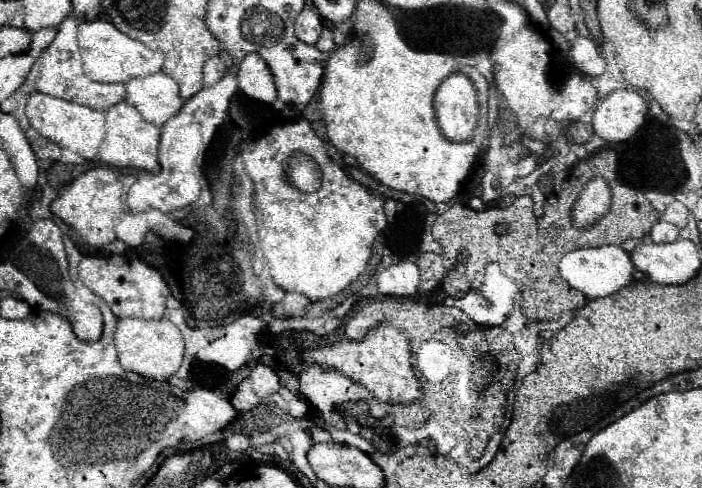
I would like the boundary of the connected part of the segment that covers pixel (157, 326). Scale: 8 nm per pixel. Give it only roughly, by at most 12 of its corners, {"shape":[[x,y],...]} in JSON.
{"shape":[[124,318],[120,364],[148,378],[172,376],[184,340],[168,318]]}

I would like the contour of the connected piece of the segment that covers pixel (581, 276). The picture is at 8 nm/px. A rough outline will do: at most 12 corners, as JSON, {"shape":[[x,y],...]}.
{"shape":[[620,246],[568,252],[560,276],[586,298],[606,298],[632,280]]}

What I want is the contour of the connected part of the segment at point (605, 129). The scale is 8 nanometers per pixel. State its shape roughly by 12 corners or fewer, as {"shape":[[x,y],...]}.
{"shape":[[634,90],[598,102],[592,130],[604,142],[628,140],[644,122]]}

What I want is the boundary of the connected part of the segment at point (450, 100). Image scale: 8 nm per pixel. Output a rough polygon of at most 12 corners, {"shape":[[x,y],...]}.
{"shape":[[448,74],[434,96],[444,138],[466,142],[482,98],[466,74]]}

